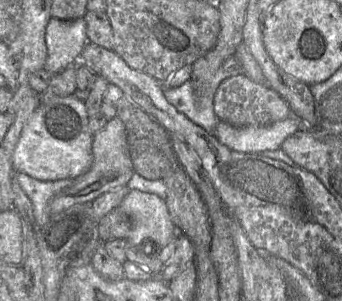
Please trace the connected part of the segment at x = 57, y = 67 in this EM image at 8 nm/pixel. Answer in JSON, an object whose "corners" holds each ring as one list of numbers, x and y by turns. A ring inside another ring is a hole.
{"corners":[[83,17,74,20,52,18,46,27,47,59,44,69,57,75,77,63,88,41]]}

